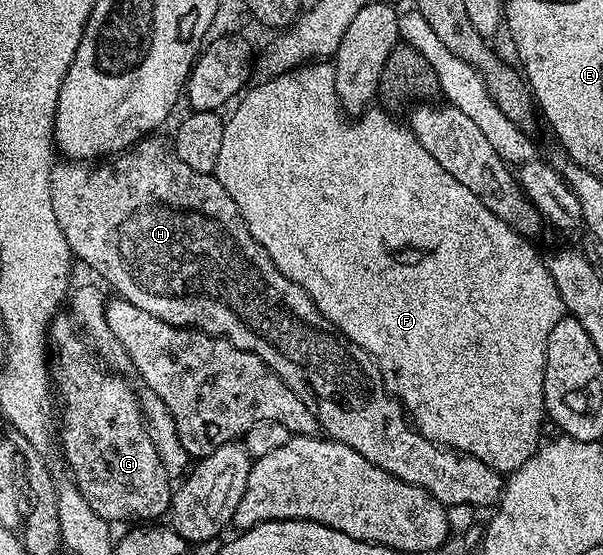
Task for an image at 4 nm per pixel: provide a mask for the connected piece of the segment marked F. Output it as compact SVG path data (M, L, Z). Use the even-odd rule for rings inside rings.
M309 61L265 83L252 85L238 102L239 107L232 112L231 119L228 117L223 123L221 152L217 152L213 173L229 196L233 196L253 240L257 240L257 244L269 252L273 264L277 264L286 278L293 280L311 297L315 309L321 311L346 338L353 340L353 344L375 359L384 391L403 407L414 429L431 442L459 450L489 464L489 468L504 476L519 470L521 464L534 456L541 445L539 433L545 423L543 377L549 332L553 332L555 325L565 316L563 301L557 292L557 284L553 284L546 261L542 257L539 259L538 252L530 246L532 243L526 237L485 208L473 192L441 168L437 160L421 146L414 132L402 121L393 120L386 109L368 108L354 120L348 120L343 107L339 105L335 67L330 61ZM377 120L393 120L390 124L383 124L383 128L389 128L395 136L399 136L395 148L385 148L385 158L381 158L379 164L373 152L373 122Z

